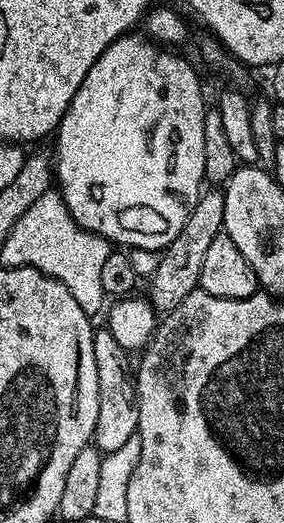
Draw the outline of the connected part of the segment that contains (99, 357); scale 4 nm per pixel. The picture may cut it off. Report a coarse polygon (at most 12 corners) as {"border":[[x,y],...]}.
{"border":[[107,327],[92,334],[98,367],[94,444],[137,436],[134,365]]}

